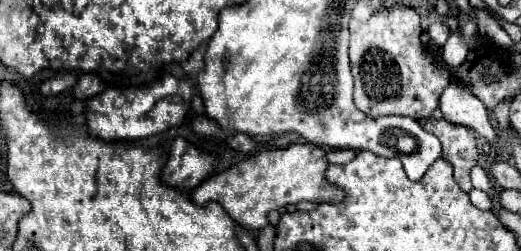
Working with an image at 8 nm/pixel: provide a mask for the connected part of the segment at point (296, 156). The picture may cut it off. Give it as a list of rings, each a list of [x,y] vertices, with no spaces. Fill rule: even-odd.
[[[290,144],[286,148],[268,148],[250,154],[246,160],[230,166],[220,174],[206,178],[196,190],[192,190],[192,200],[198,206],[210,200],[220,202],[230,210],[232,218],[252,230],[266,228],[268,214],[278,208],[286,208],[298,202],[344,202],[346,192],[326,180],[328,170],[326,152],[314,144]]]

